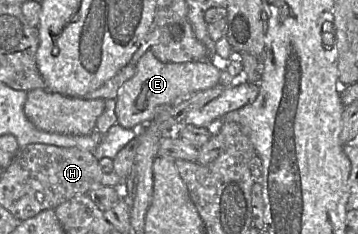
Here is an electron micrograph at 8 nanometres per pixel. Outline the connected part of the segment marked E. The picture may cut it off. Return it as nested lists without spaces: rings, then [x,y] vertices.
[[[147,50],[136,64],[134,75],[119,89],[115,114],[124,128],[138,129],[149,122],[163,105],[173,105],[189,95],[209,89],[222,81],[222,61],[216,55],[208,60],[164,63]]]

